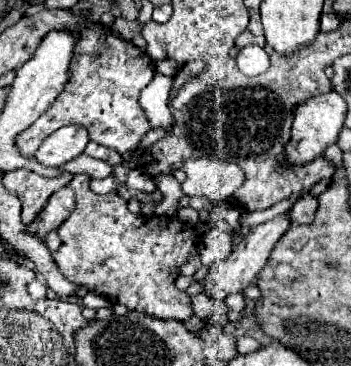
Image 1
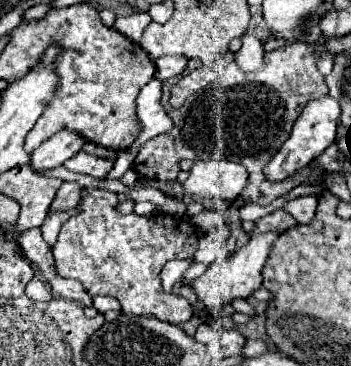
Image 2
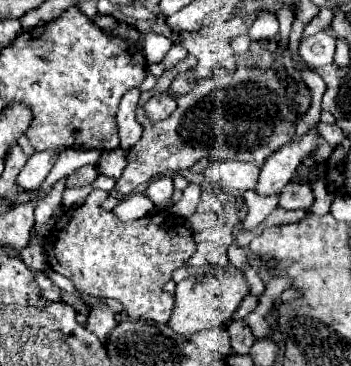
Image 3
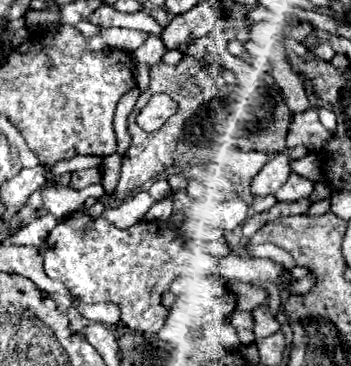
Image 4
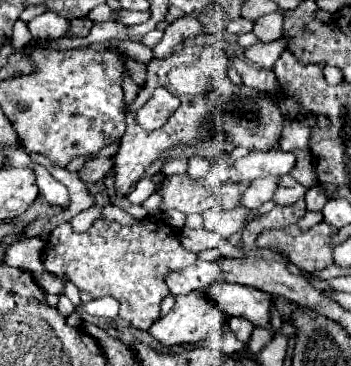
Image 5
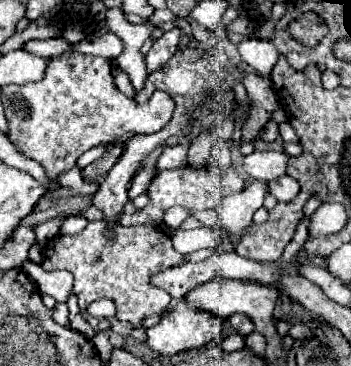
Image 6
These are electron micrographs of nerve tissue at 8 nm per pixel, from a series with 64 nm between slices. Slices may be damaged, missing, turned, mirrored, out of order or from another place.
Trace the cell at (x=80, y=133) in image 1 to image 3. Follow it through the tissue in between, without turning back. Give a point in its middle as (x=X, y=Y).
(x=35, y=172)

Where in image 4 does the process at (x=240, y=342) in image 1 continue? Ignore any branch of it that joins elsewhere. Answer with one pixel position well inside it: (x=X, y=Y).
(x=271, y=349)

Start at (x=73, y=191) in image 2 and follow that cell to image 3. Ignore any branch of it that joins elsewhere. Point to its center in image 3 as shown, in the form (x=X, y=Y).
(x=83, y=177)

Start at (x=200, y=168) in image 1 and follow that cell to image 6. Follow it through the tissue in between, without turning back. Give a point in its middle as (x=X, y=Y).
(x=263, y=165)

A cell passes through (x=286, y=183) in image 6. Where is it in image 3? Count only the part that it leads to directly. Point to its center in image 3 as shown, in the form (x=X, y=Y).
(x=298, y=196)

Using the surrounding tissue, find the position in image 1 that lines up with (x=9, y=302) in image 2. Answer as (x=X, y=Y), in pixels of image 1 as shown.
(x=9, y=302)

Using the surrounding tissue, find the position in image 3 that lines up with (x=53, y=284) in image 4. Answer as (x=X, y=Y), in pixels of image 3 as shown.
(x=55, y=278)

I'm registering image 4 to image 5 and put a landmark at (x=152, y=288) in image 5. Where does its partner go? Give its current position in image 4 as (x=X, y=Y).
(x=150, y=294)

